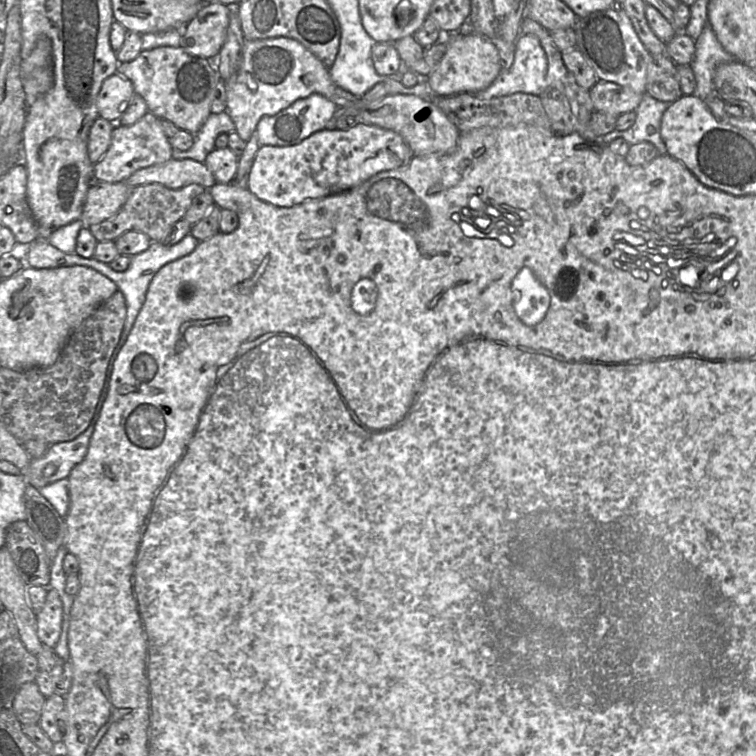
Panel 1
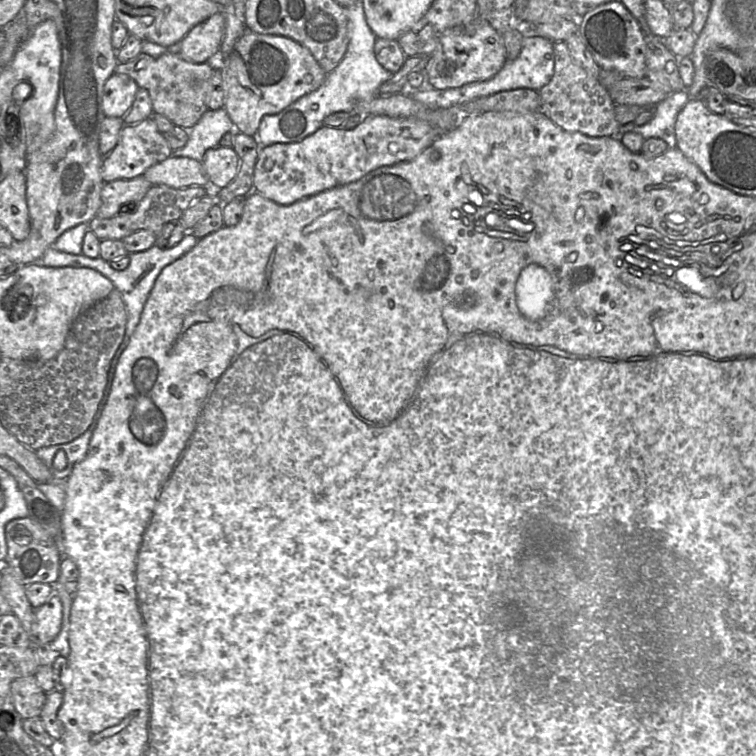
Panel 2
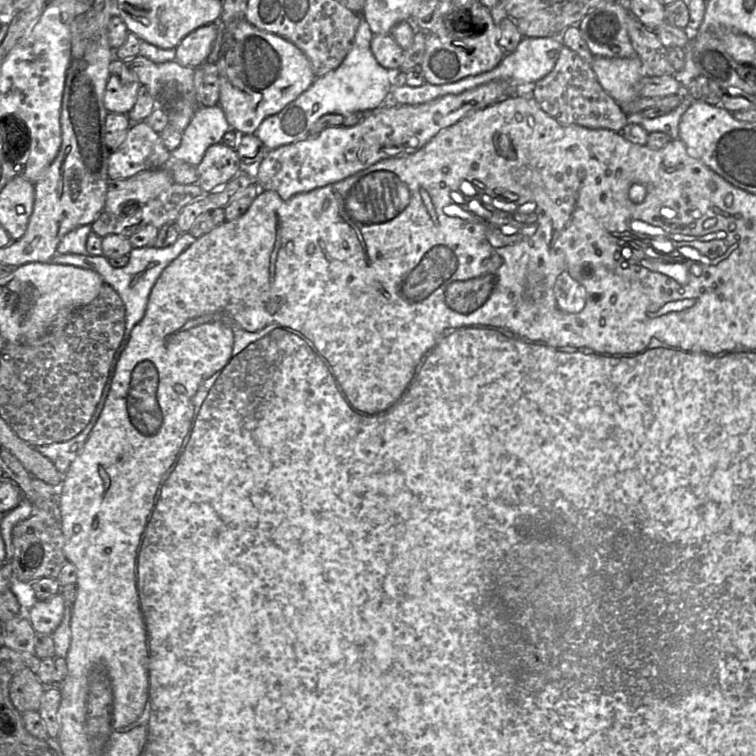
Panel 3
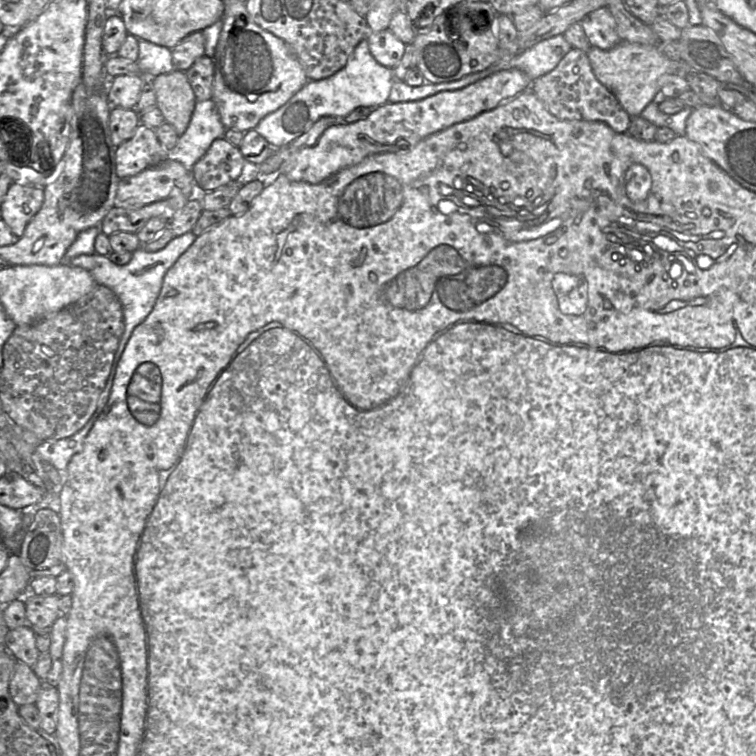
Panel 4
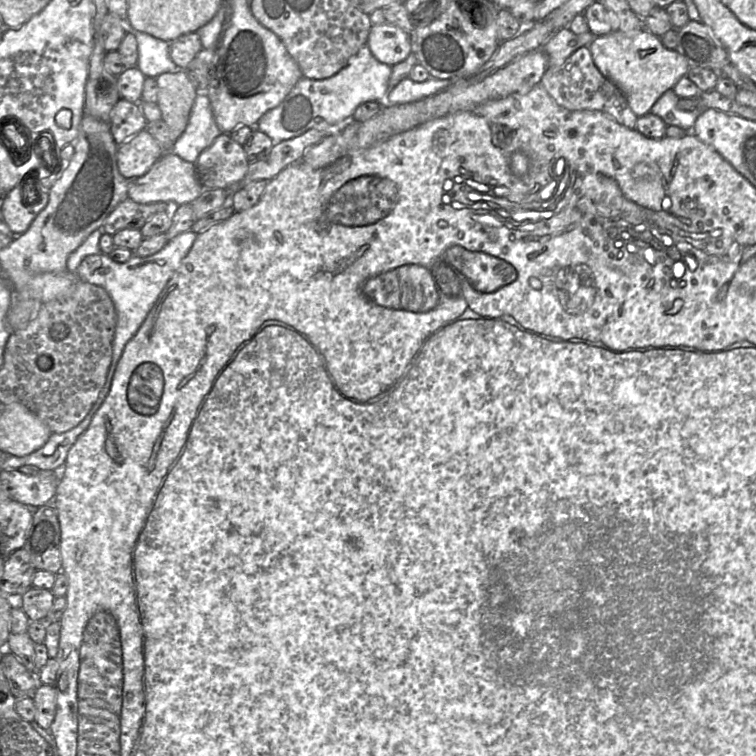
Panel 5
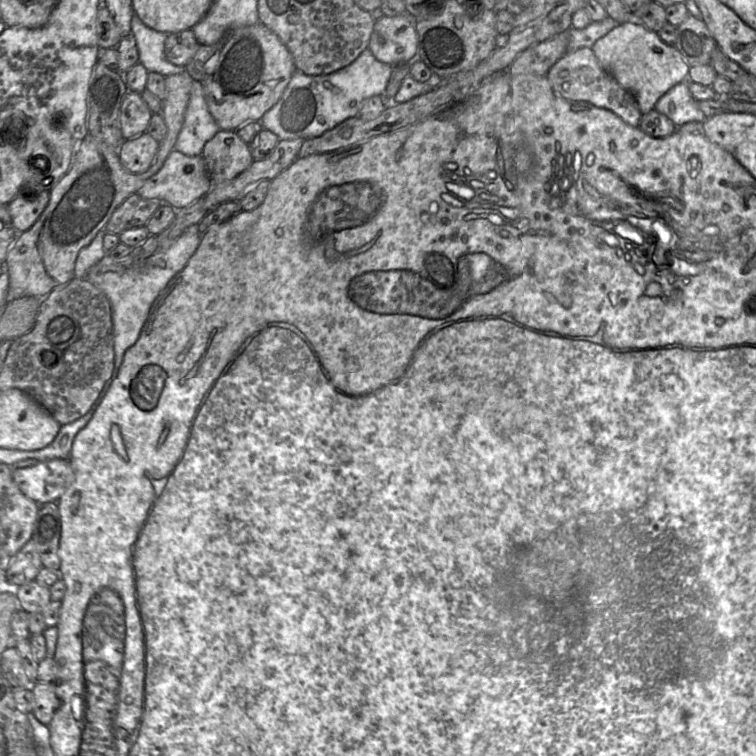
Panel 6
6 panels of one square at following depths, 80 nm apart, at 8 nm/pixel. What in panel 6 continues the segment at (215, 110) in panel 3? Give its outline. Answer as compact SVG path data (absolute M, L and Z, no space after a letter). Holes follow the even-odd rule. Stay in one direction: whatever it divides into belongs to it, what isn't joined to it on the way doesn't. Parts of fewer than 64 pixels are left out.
M194 80L174 150L191 157L200 156L205 144L220 130L209 111L202 82Z

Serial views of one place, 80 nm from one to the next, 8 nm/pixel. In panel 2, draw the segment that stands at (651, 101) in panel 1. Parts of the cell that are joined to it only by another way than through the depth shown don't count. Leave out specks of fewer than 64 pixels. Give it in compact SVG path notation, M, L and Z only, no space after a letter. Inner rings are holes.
M680 89L665 99L656 103L653 107L653 117L642 125L633 122L620 125L615 137L621 140L626 132L635 132L644 139L656 137L664 140L668 147L675 146L675 121L679 111L690 99L687 89Z

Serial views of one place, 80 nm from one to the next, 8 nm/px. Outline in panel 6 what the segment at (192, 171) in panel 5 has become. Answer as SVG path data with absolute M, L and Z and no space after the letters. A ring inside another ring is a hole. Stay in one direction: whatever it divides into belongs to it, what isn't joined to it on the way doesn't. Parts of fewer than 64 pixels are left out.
M173 150L165 160L162 168L144 182L137 194L145 199L159 200L178 211L204 197L212 186L212 181L201 155L191 157Z

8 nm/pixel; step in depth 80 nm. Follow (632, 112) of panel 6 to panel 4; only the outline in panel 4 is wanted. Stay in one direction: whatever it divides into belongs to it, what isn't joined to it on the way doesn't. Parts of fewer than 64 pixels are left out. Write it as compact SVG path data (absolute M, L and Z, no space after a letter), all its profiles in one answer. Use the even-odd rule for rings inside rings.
M572 48L552 71L534 80L530 90L542 101L546 109L560 120L600 121L617 133L626 133L629 128L632 117L623 109L616 96L595 77L587 52L580 49Z

